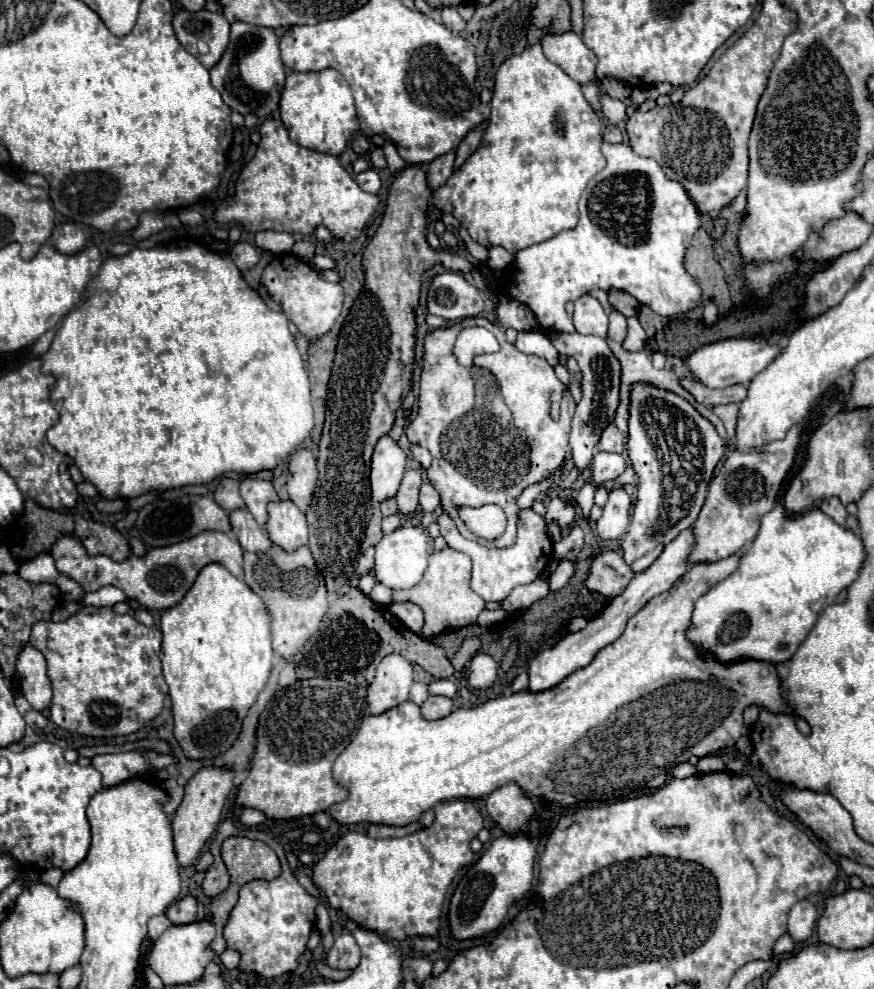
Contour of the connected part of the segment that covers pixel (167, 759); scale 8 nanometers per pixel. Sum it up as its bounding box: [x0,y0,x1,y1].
[146,752,176,768]

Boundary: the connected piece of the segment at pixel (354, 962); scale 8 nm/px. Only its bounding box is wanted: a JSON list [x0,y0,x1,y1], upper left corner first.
[328,934,360,970]

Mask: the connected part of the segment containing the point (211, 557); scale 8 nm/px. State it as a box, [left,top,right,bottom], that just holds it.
[50,530,242,610]

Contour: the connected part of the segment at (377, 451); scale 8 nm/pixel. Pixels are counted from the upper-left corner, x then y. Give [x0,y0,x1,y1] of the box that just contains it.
[370,436,406,502]

